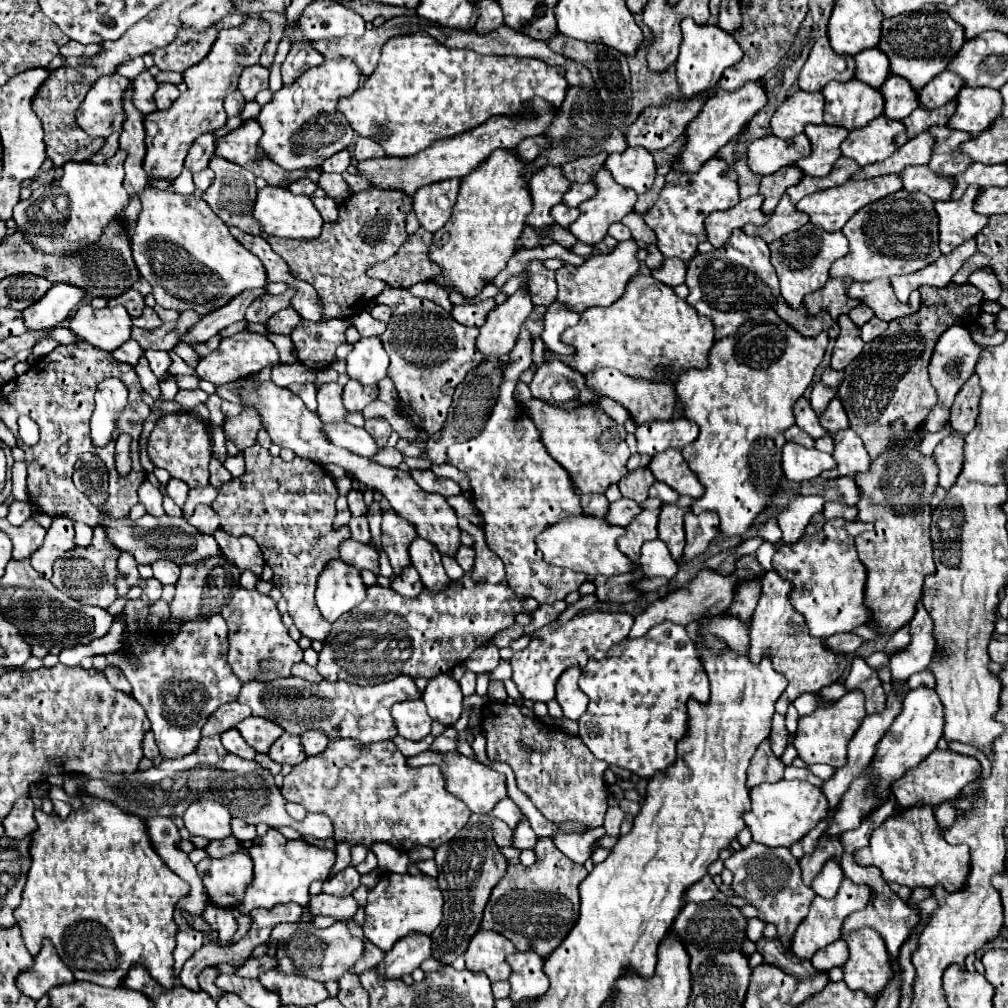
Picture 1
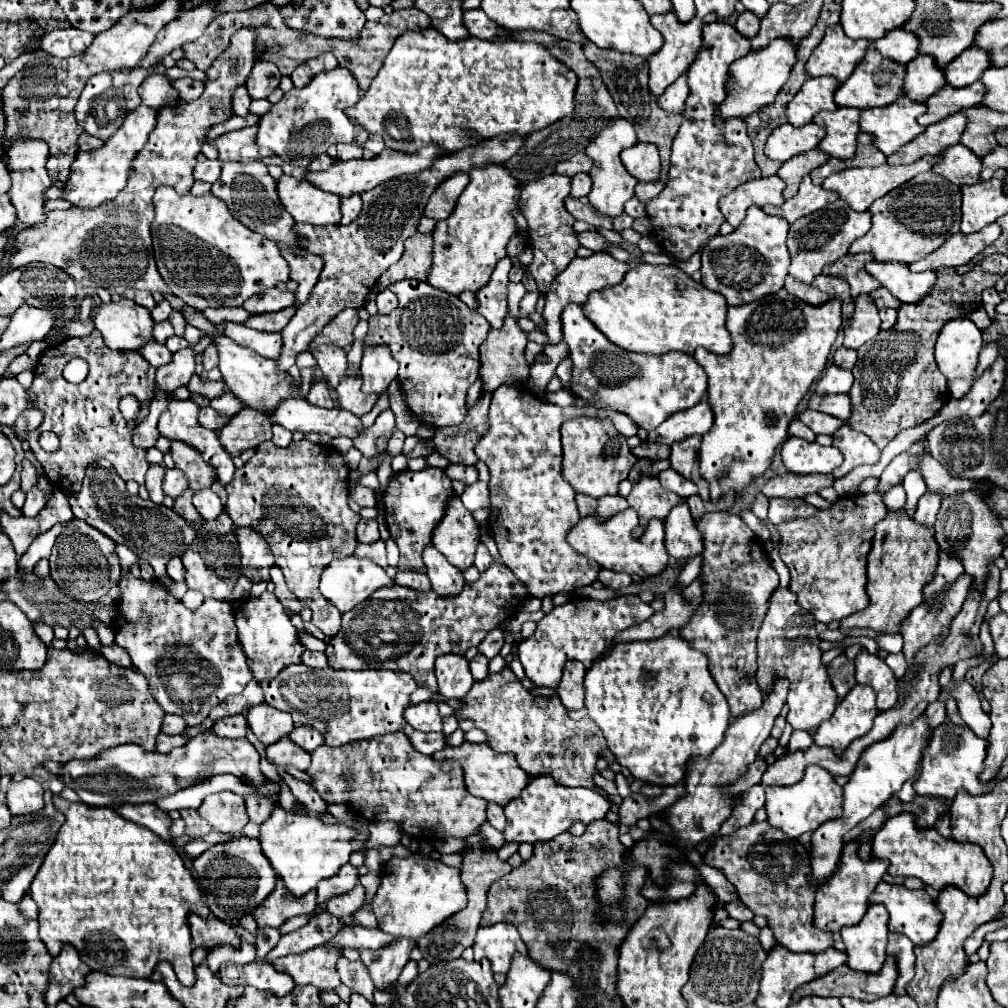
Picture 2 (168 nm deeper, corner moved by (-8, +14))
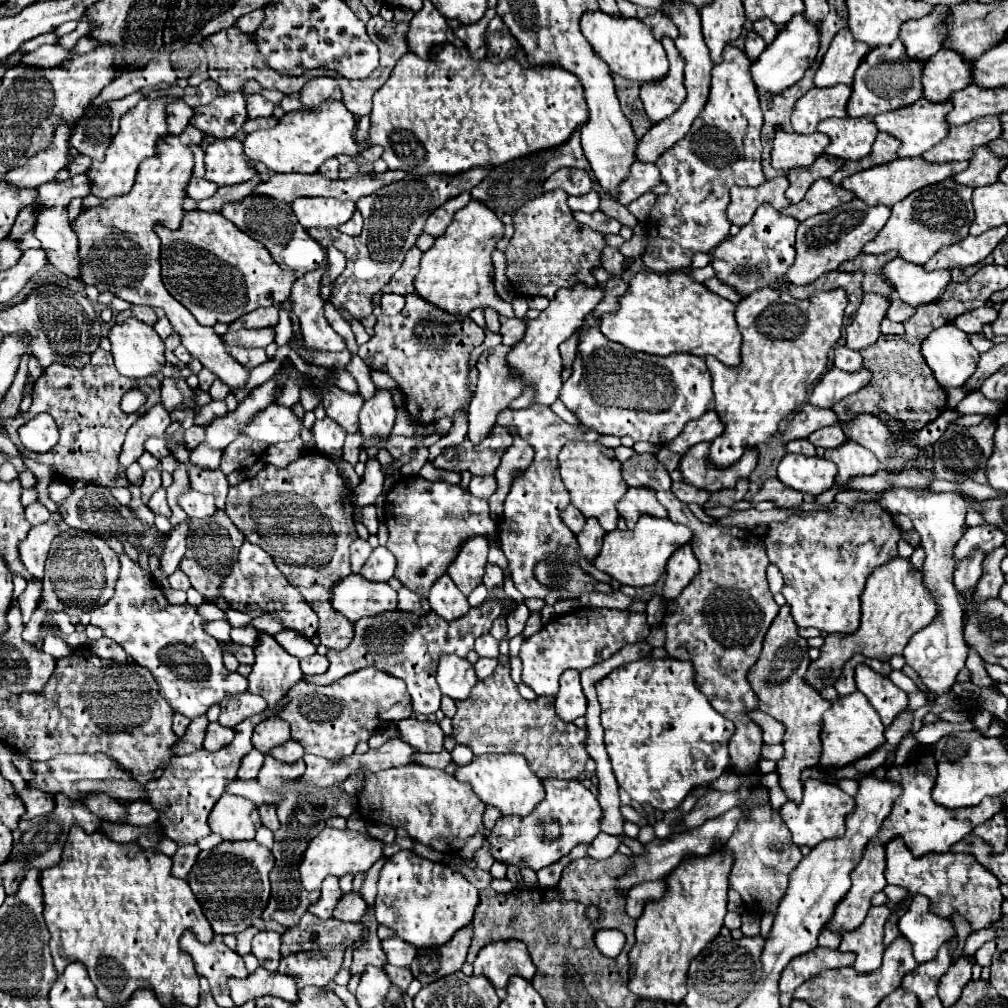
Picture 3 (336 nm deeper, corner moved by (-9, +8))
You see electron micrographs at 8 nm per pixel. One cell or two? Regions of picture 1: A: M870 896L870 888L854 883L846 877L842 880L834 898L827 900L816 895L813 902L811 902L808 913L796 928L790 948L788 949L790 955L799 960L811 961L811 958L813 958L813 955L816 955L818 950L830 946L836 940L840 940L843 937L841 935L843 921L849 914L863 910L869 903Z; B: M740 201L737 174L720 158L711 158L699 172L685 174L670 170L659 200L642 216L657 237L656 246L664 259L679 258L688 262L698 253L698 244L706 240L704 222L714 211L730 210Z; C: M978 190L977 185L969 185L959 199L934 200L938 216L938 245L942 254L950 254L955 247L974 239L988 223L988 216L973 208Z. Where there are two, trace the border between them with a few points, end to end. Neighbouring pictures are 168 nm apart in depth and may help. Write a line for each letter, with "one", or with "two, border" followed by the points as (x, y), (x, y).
A: one
B: one
C: one

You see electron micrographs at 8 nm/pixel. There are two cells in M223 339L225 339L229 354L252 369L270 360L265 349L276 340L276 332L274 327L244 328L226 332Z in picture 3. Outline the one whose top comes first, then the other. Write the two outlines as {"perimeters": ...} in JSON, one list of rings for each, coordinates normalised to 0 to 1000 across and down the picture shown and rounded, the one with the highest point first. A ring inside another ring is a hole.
{"perimeters":[[[[272,324],[257,326],[238,326],[226,328],[222,331],[221,336],[225,343],[240,342],[243,345],[262,345],[274,337]]],[[[229,342],[225,343],[225,347],[233,357],[237,357],[239,361],[248,366],[268,357],[262,345],[243,345],[240,342]]]]}

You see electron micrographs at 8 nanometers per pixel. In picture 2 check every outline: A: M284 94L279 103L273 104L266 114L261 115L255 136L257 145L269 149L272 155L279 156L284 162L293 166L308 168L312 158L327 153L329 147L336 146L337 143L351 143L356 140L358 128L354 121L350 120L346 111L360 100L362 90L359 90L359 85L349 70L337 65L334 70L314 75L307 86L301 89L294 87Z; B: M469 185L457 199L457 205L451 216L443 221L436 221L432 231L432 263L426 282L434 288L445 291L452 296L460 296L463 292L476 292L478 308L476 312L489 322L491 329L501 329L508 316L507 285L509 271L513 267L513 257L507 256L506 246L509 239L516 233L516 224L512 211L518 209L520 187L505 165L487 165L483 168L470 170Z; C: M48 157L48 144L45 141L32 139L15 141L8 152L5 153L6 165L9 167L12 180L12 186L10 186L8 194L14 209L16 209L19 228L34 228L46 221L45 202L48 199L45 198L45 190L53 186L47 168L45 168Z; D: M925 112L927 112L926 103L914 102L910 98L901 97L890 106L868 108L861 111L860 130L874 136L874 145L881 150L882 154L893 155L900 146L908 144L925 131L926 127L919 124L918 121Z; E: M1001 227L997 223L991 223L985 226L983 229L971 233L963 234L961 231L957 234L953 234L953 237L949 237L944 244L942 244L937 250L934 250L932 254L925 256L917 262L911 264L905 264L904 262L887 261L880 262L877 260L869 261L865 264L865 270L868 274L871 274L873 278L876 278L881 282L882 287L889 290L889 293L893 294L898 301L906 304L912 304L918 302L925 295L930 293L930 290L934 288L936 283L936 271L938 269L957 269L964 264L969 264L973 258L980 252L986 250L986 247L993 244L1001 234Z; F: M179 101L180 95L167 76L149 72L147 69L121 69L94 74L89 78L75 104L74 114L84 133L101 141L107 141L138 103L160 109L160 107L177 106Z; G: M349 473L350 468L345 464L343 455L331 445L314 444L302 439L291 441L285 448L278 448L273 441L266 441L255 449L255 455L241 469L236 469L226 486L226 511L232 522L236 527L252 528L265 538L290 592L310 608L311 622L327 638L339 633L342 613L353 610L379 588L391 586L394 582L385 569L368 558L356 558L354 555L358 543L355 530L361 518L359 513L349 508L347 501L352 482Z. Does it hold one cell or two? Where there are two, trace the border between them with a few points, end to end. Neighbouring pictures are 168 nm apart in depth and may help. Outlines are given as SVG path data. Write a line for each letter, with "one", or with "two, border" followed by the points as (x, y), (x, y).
A: one
B: two, border (507, 256), (494, 267), (490, 273), (489, 280), (476, 293)
C: one
D: one
E: two, border (909, 265), (908, 267), (915, 272), (929, 269), (935, 271)
F: two, border (149, 72), (137, 89), (141, 102)
G: two, border (353, 555), (333, 559), (320, 573), (318, 590), (342, 612)

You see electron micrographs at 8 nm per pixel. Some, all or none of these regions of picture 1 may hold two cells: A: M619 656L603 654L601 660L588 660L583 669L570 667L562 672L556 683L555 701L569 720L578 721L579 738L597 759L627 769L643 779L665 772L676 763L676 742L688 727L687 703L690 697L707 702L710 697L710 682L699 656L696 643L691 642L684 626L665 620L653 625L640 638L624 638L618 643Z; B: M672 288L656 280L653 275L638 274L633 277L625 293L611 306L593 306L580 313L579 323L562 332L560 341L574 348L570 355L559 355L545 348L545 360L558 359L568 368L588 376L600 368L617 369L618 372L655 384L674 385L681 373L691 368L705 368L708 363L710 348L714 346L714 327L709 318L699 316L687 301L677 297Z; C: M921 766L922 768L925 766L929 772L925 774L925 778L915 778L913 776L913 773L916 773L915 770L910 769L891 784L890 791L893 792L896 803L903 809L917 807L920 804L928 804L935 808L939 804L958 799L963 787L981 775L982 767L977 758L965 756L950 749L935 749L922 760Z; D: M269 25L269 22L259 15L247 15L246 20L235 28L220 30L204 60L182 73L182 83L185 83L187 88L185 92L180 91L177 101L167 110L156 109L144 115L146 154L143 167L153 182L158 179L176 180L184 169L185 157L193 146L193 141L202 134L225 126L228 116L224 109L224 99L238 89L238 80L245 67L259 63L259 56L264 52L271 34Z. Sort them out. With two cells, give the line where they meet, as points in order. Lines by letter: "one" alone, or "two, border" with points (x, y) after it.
A: two, border (582, 669), (577, 683), (578, 687), (588, 697), (588, 701), (578, 721)
B: one
C: one
D: one

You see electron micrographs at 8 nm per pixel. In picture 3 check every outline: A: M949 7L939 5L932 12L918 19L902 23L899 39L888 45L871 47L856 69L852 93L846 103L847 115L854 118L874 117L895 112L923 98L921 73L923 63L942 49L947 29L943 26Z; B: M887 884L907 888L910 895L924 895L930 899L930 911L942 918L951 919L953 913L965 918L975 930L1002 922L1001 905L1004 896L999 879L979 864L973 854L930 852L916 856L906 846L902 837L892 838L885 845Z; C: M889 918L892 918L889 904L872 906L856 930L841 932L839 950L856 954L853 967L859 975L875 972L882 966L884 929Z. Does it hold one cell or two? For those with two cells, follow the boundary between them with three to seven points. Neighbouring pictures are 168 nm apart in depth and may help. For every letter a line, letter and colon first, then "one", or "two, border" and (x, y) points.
A: two, border (899, 38), (904, 52), (911, 59), (918, 59), (923, 62)
B: one
C: one

